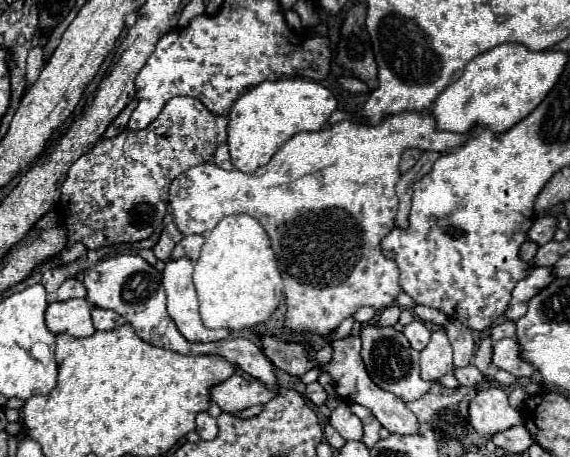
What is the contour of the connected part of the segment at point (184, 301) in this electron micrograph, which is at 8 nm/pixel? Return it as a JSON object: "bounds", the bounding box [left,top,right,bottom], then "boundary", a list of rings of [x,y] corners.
{"bounds":[163,257,231,343],"boundary":[[[181,257],[181,259],[169,259],[165,263],[163,269],[163,287],[167,293],[167,313],[173,319],[175,327],[179,329],[179,333],[191,341],[191,343],[207,343],[207,341],[221,341],[227,335],[231,335],[229,329],[207,329],[199,317],[199,307],[197,307],[197,293],[191,281],[191,273],[193,273],[193,261],[189,257]]]}

